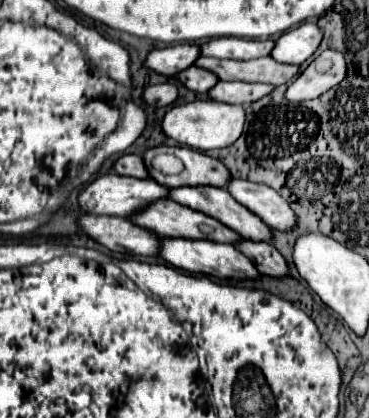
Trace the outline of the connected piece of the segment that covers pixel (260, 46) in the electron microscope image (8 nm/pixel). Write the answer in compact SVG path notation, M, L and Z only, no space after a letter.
M219 37L209 39L201 45L201 55L217 57L217 59L257 59L271 53L275 41L273 39L237 39L237 37Z

